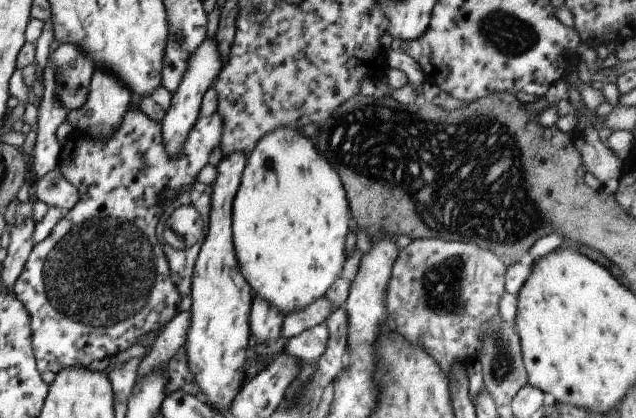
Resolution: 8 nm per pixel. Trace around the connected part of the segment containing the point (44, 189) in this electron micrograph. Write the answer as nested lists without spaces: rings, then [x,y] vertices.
[[[57,168],[36,183],[38,199],[48,206],[61,208],[67,213],[78,202],[77,188]]]

